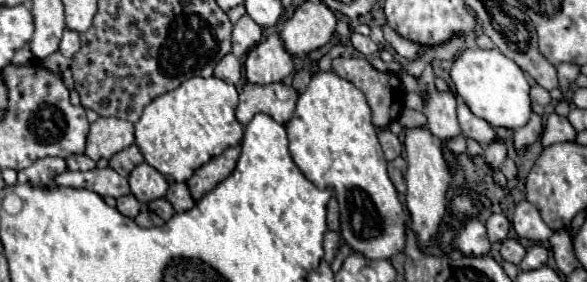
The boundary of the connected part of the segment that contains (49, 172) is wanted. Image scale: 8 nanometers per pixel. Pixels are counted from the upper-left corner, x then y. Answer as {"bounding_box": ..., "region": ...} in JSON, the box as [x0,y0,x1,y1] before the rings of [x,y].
{"bounding_box":[18,158,66,186],"region":[[[40,158],[28,168],[18,172],[18,182],[38,182],[46,186],[64,170],[66,170],[66,162],[62,158]]]}

